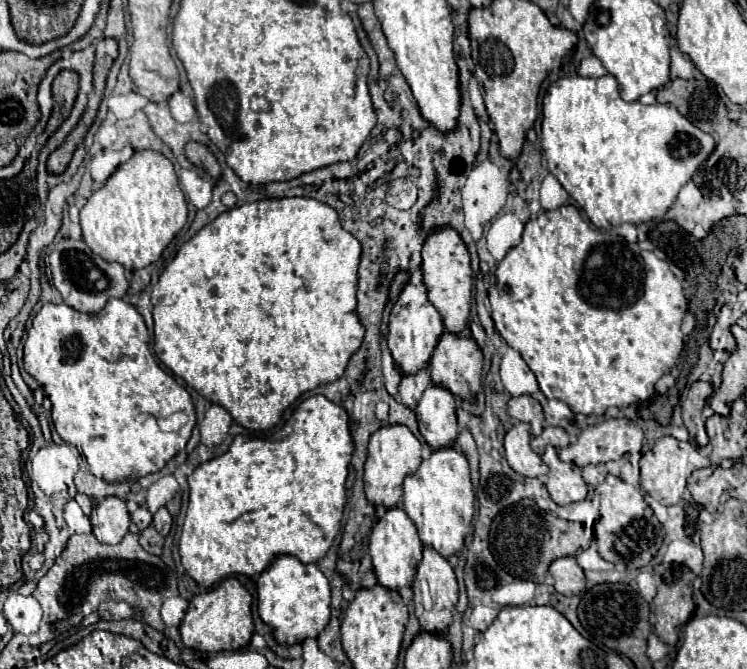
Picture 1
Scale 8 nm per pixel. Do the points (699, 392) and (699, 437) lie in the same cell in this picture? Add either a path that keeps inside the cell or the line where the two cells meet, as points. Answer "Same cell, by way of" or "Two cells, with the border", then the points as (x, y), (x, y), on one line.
Same cell, by way of (699, 428)

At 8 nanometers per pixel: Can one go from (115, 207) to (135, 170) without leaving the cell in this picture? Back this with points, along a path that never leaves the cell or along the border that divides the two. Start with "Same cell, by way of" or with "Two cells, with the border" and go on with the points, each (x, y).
Same cell, by way of (122, 188)

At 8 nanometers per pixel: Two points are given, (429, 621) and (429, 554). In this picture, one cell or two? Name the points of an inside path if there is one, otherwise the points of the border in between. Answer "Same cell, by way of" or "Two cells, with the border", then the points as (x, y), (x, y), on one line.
Same cell, by way of (433, 616), (444, 573)

